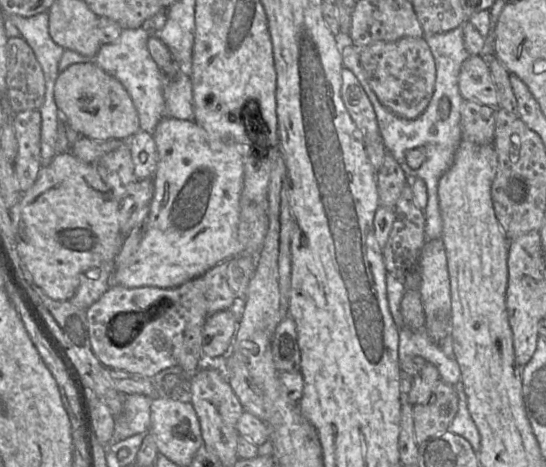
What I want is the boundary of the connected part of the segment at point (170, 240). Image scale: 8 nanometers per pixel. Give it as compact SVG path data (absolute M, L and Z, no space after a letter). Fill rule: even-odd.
M168 115L158 123L153 136L157 167L153 175L153 197L146 232L135 253L115 268L112 276L112 284L127 288L177 287L229 258L243 255L243 246L238 239L240 197L244 185L243 148L229 140L211 137L194 120L179 120Z

